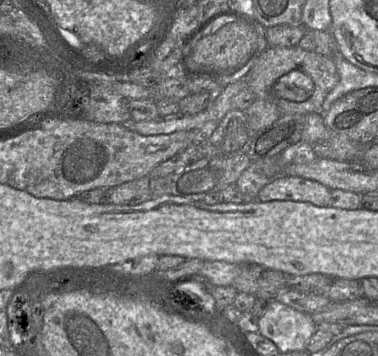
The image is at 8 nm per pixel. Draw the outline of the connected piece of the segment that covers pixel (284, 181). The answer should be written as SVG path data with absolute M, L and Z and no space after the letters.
M281 175L265 185L259 192L257 201L290 200L310 202L318 207L329 206L331 190L311 179Z

